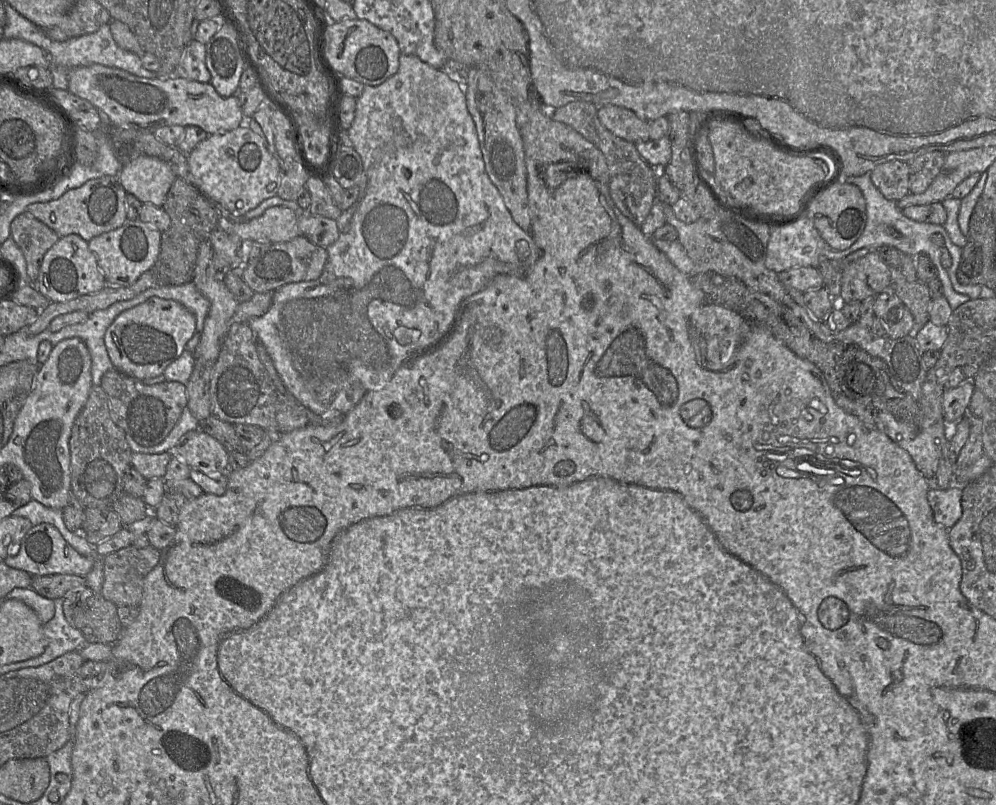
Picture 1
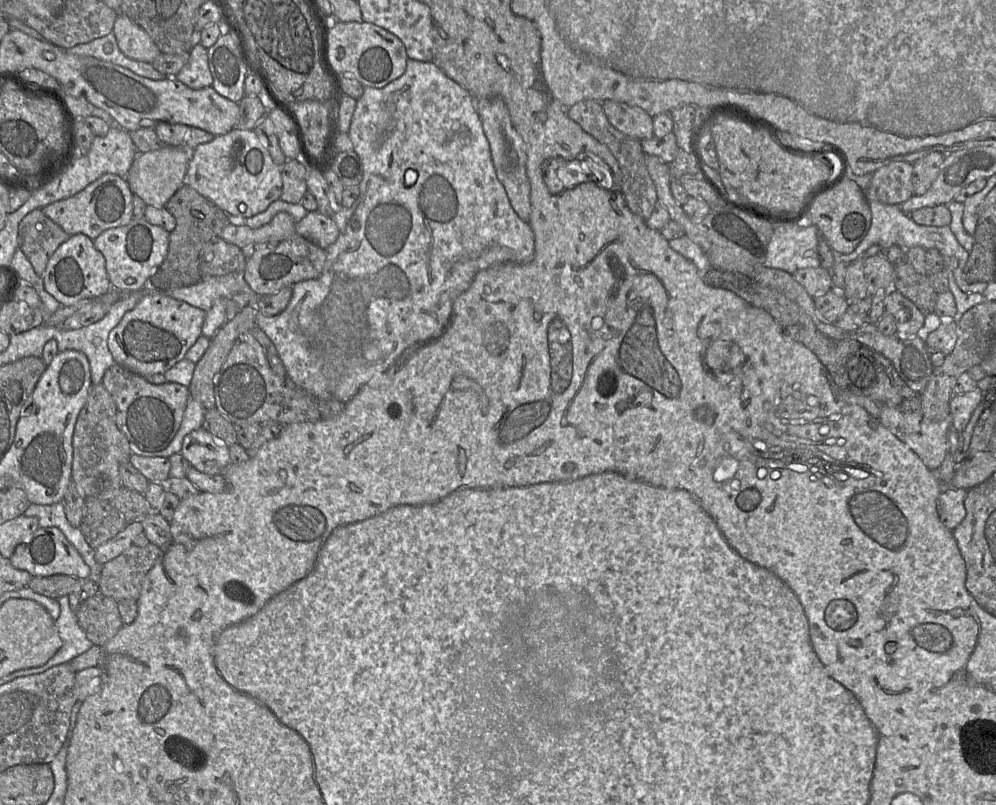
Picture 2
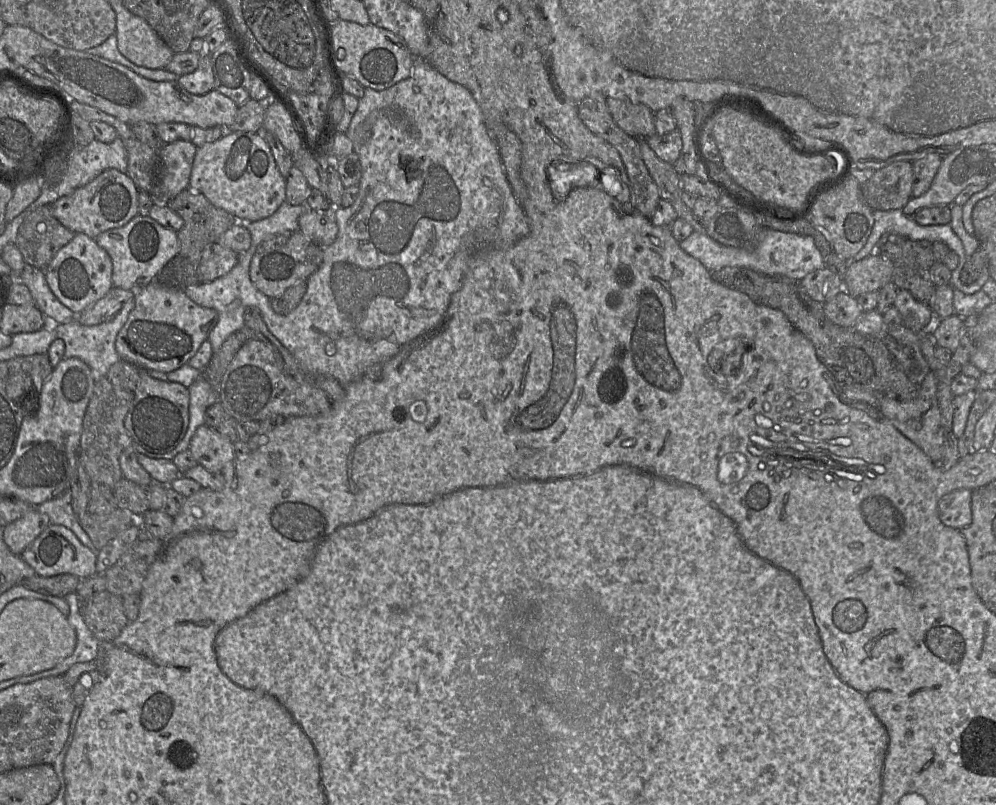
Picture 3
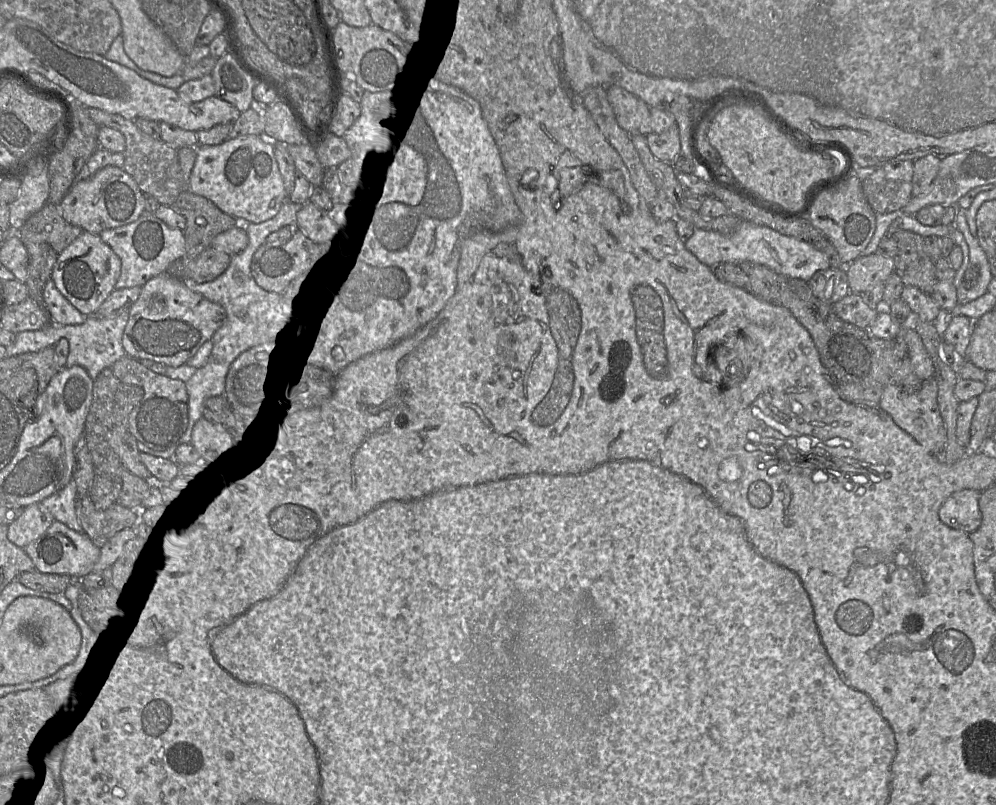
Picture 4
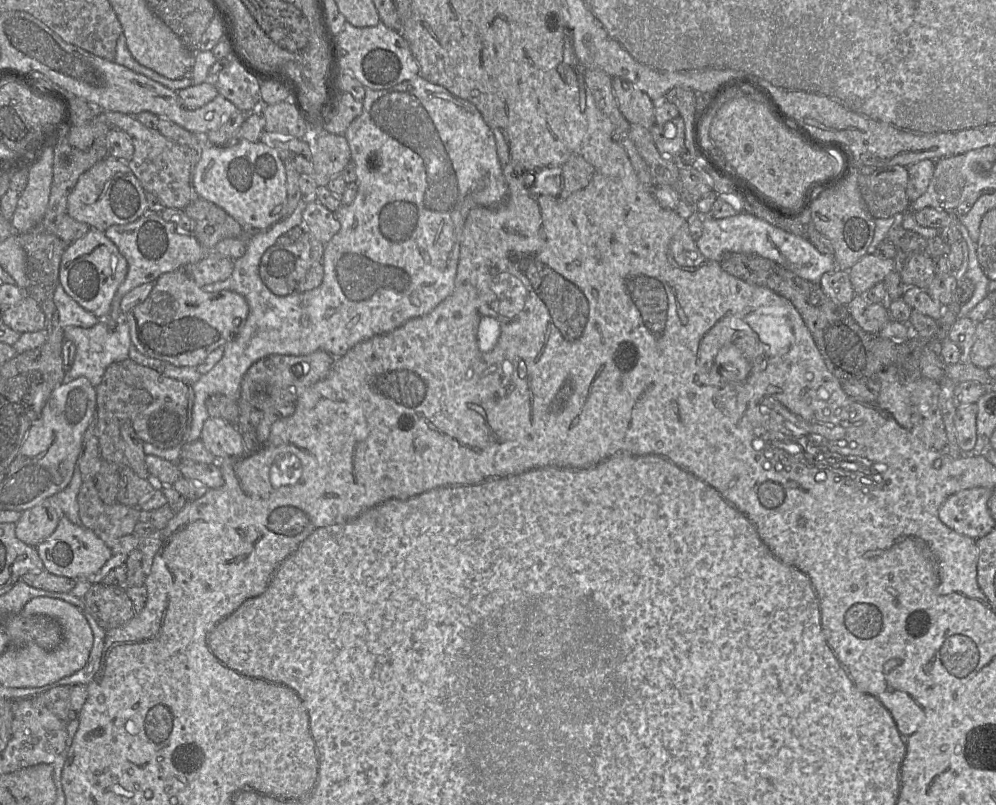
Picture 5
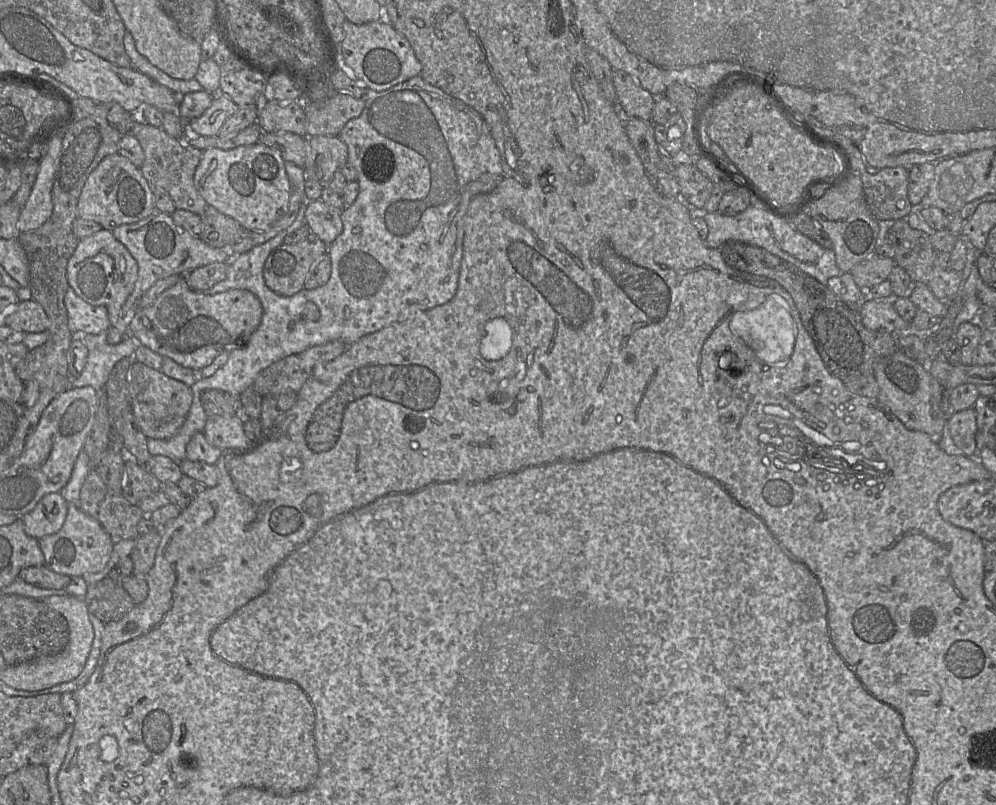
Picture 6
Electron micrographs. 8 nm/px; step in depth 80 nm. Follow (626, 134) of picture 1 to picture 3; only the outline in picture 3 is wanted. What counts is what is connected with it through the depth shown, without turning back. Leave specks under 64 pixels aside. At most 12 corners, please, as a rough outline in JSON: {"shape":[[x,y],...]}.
{"shape":[[606,97],[616,125],[635,138],[656,133],[649,107]]}

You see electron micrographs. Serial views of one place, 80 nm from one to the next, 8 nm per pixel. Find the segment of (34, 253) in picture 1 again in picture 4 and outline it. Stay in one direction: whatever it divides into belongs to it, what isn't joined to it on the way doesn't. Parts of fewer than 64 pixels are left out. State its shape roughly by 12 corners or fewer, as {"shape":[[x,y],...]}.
{"shape":[[47,202],[24,222],[19,238],[59,254],[82,232]]}

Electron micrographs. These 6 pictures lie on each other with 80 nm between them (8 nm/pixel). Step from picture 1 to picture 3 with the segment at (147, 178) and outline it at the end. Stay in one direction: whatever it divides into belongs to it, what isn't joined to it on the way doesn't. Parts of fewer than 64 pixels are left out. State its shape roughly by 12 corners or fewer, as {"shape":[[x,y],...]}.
{"shape":[[163,144],[151,197],[166,204],[189,188],[196,146]]}

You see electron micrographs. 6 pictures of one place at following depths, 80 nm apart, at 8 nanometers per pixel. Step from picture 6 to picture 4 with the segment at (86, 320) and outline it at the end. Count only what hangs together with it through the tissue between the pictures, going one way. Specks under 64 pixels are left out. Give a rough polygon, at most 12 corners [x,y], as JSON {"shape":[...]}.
{"shape":[[51,279],[43,299],[54,324],[78,325],[87,319]]}

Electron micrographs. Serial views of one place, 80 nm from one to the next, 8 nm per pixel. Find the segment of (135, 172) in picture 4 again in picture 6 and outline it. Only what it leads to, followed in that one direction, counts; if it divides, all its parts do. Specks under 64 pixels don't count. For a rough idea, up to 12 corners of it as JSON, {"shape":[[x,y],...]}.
{"shape":[[138,116],[130,133],[151,187],[176,209],[208,204],[193,176],[203,151]]}

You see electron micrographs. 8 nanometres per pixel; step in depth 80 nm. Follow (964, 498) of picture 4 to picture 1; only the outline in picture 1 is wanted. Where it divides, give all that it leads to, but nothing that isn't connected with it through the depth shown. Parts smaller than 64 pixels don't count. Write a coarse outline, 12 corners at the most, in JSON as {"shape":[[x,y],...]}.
{"shape":[[963,485],[931,487],[934,520],[947,530],[961,517]]}

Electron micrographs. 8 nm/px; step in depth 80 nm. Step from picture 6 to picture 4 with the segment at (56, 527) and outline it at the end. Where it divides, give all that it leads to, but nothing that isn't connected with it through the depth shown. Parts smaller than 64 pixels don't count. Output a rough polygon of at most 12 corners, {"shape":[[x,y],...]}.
{"shape":[[42,503],[24,508],[7,538],[25,548],[55,521]]}

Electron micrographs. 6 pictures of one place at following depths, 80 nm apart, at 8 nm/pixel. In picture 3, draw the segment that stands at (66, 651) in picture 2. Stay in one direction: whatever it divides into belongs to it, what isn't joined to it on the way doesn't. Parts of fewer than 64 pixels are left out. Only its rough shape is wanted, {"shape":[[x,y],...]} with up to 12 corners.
{"shape":[[79,596],[63,598],[77,636],[73,654],[51,671],[19,679],[27,684],[63,676],[74,664],[96,659],[100,641],[79,613]]}

